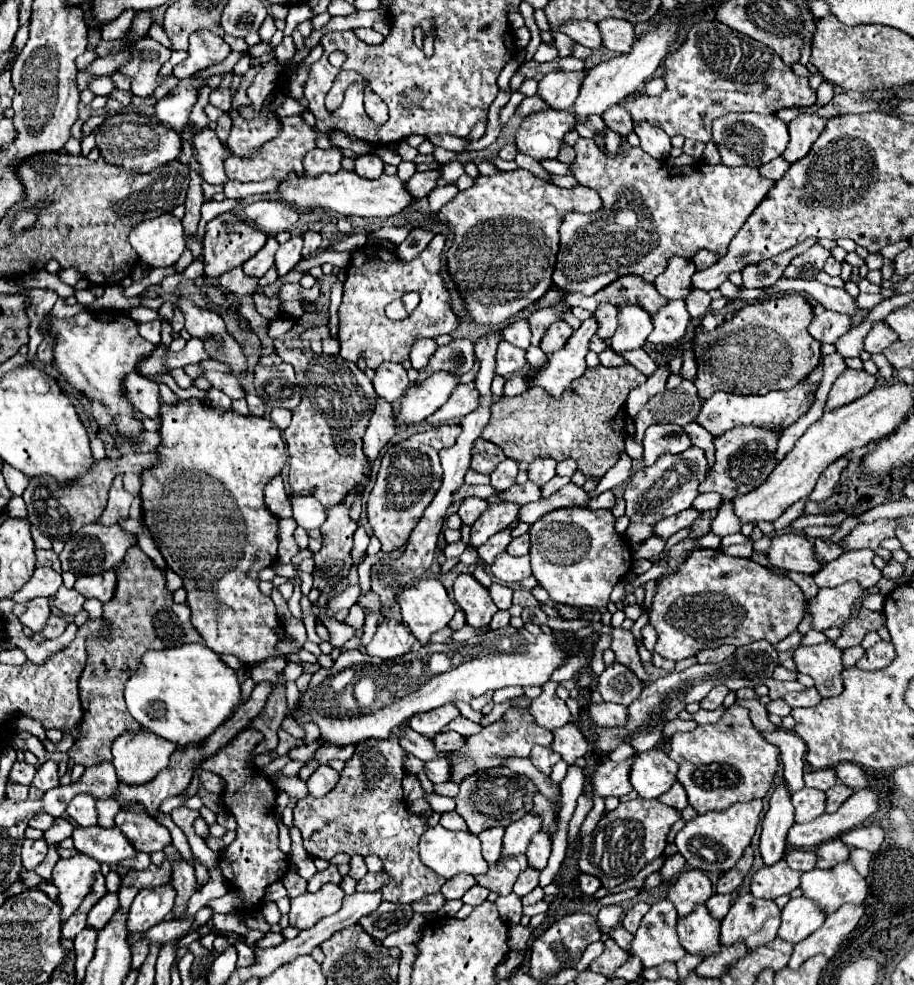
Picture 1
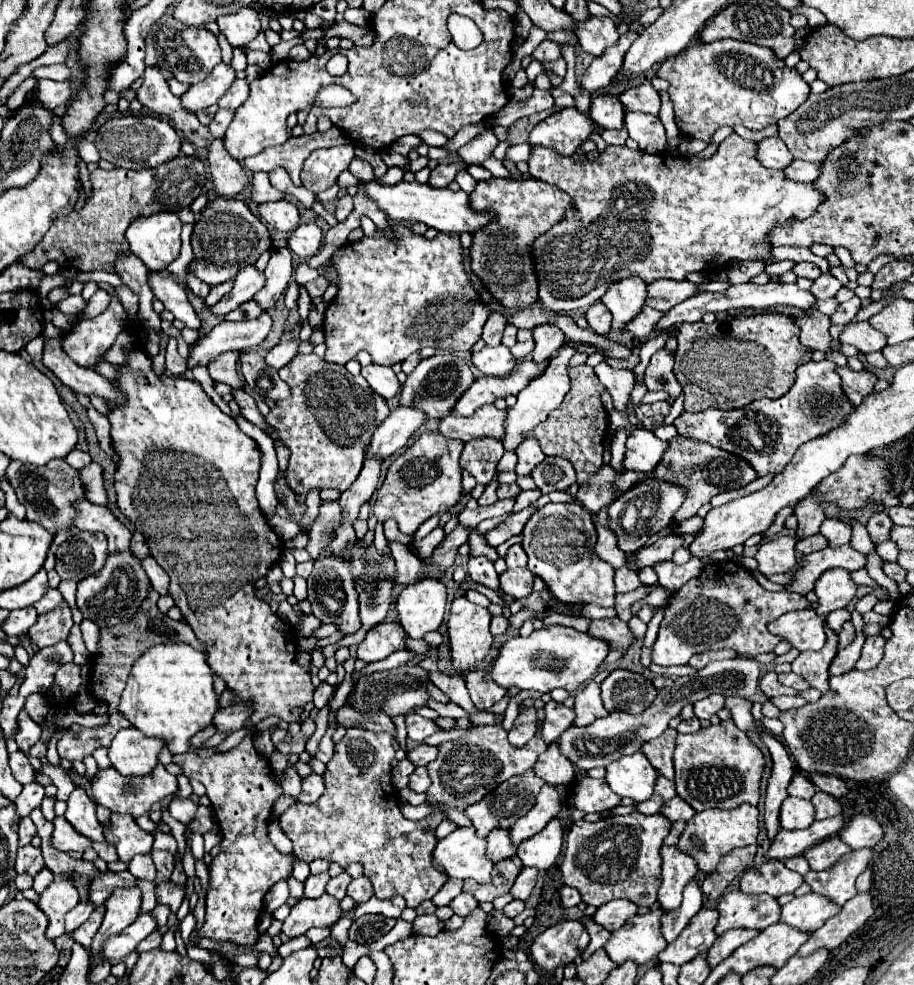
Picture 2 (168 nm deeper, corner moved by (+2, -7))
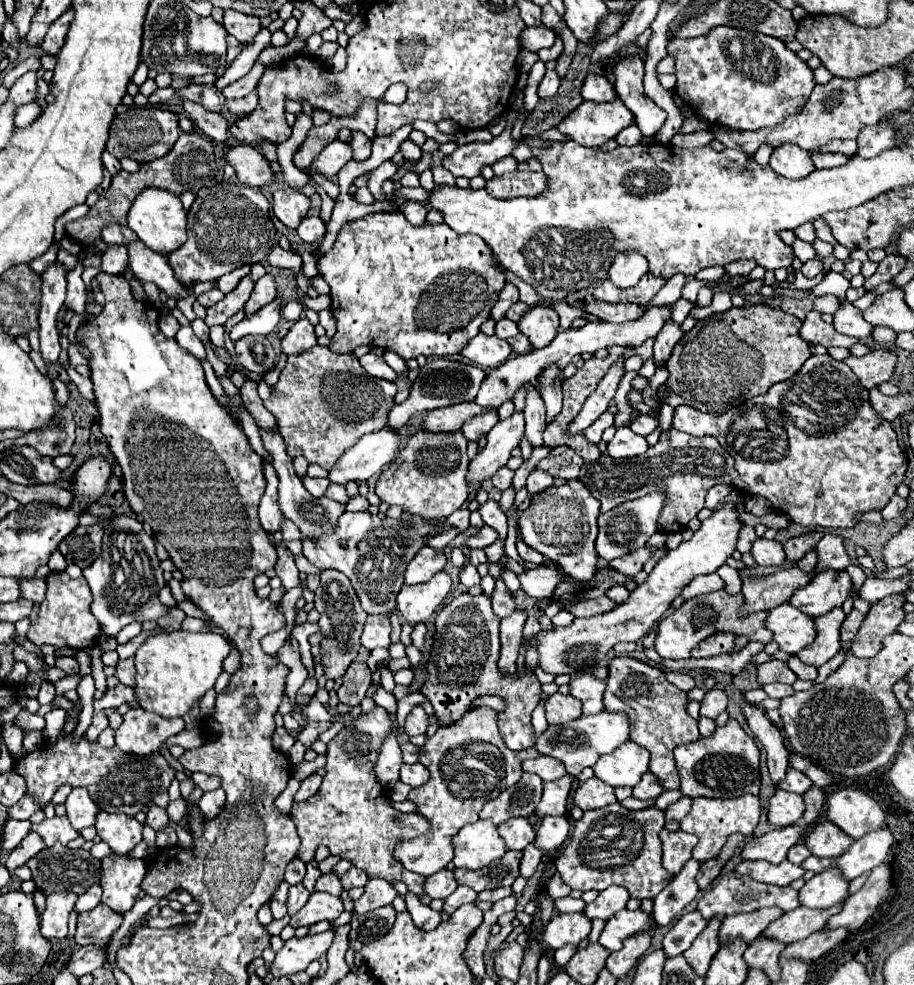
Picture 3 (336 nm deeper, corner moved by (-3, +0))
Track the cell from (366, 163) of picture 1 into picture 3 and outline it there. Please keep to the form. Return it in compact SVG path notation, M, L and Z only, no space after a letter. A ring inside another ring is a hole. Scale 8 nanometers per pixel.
M354 131L354 137L352 137L352 149L354 149L354 159L356 161L366 161L370 157L370 151L372 151L372 141L360 133L360 131Z

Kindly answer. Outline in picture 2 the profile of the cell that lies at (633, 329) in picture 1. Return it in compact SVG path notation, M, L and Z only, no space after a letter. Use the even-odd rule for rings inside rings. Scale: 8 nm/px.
M639 276L623 278L609 286L601 300L613 314L611 328L623 330L637 316L637 310L645 306L645 282Z

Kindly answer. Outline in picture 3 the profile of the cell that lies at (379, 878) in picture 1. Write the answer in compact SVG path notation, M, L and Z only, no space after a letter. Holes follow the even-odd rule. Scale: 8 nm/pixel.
M352 867L350 871L346 871L342 875L342 887L344 889L352 889L352 887L366 887L368 883L368 875L364 871L358 871L356 867Z

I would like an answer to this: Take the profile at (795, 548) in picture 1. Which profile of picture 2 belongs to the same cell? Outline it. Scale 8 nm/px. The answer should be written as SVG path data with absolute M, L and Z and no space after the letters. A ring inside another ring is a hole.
M777 536L777 538L765 540L759 546L759 552L755 554L759 572L765 576L791 572L797 564L795 544L797 544L797 540L791 536Z

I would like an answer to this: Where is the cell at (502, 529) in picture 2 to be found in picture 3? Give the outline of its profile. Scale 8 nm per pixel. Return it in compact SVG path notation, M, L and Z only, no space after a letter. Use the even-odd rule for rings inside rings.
M482 527L474 537L470 537L468 541L466 541L466 545L470 547L470 549L484 549L484 547L488 547L488 545L492 545L494 541L498 539L498 533L492 529L492 527Z

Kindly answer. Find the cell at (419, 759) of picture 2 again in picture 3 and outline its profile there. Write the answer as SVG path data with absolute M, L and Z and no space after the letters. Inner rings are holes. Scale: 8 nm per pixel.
M408 741L408 743L402 743L400 749L402 749L404 763L418 763L418 755L422 755L422 747Z

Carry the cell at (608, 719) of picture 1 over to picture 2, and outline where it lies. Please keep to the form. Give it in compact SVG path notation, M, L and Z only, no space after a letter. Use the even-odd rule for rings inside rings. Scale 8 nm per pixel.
M589 682L583 690L575 694L575 726L587 726L595 718L601 718L607 714L601 696L599 696L599 684Z

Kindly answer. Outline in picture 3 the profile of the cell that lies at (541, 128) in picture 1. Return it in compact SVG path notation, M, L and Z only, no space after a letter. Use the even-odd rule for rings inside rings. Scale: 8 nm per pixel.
M616 99L614 103L584 101L564 117L556 129L578 145L598 147L614 139L628 125L632 125L632 115L626 105Z

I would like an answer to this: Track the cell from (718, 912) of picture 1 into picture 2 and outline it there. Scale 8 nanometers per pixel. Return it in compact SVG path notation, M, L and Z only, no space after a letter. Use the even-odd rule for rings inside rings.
M701 908L695 914L693 922L689 922L689 926L679 934L679 938L673 940L673 944L671 942L667 944L667 950L659 954L659 960L679 966L693 960L699 952L707 950L717 940L717 934L713 930L715 922L717 922L717 910Z

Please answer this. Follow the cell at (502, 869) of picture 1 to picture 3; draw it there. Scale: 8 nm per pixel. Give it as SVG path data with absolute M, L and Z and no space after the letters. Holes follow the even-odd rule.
M506 851L506 855L498 861L498 863L490 863L488 867L484 869L478 869L478 871L468 871L468 869L454 869L454 875L456 875L456 881L460 885L468 885L470 889L474 891L486 891L486 889L498 889L498 887L510 887L516 877L520 875L518 867L520 867L520 859L522 859L522 851Z

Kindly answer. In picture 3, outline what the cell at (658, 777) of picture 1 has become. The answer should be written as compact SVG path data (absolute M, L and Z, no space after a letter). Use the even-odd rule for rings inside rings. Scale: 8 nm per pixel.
M628 741L612 753L602 755L592 769L598 779L612 787L636 787L650 769L650 753L634 741Z

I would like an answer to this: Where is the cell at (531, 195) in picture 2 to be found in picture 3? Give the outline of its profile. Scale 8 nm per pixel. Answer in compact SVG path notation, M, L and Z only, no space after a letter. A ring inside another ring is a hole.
M512 171L502 177L492 177L486 183L486 191L496 199L542 195L542 191L546 191L546 175L544 173Z

